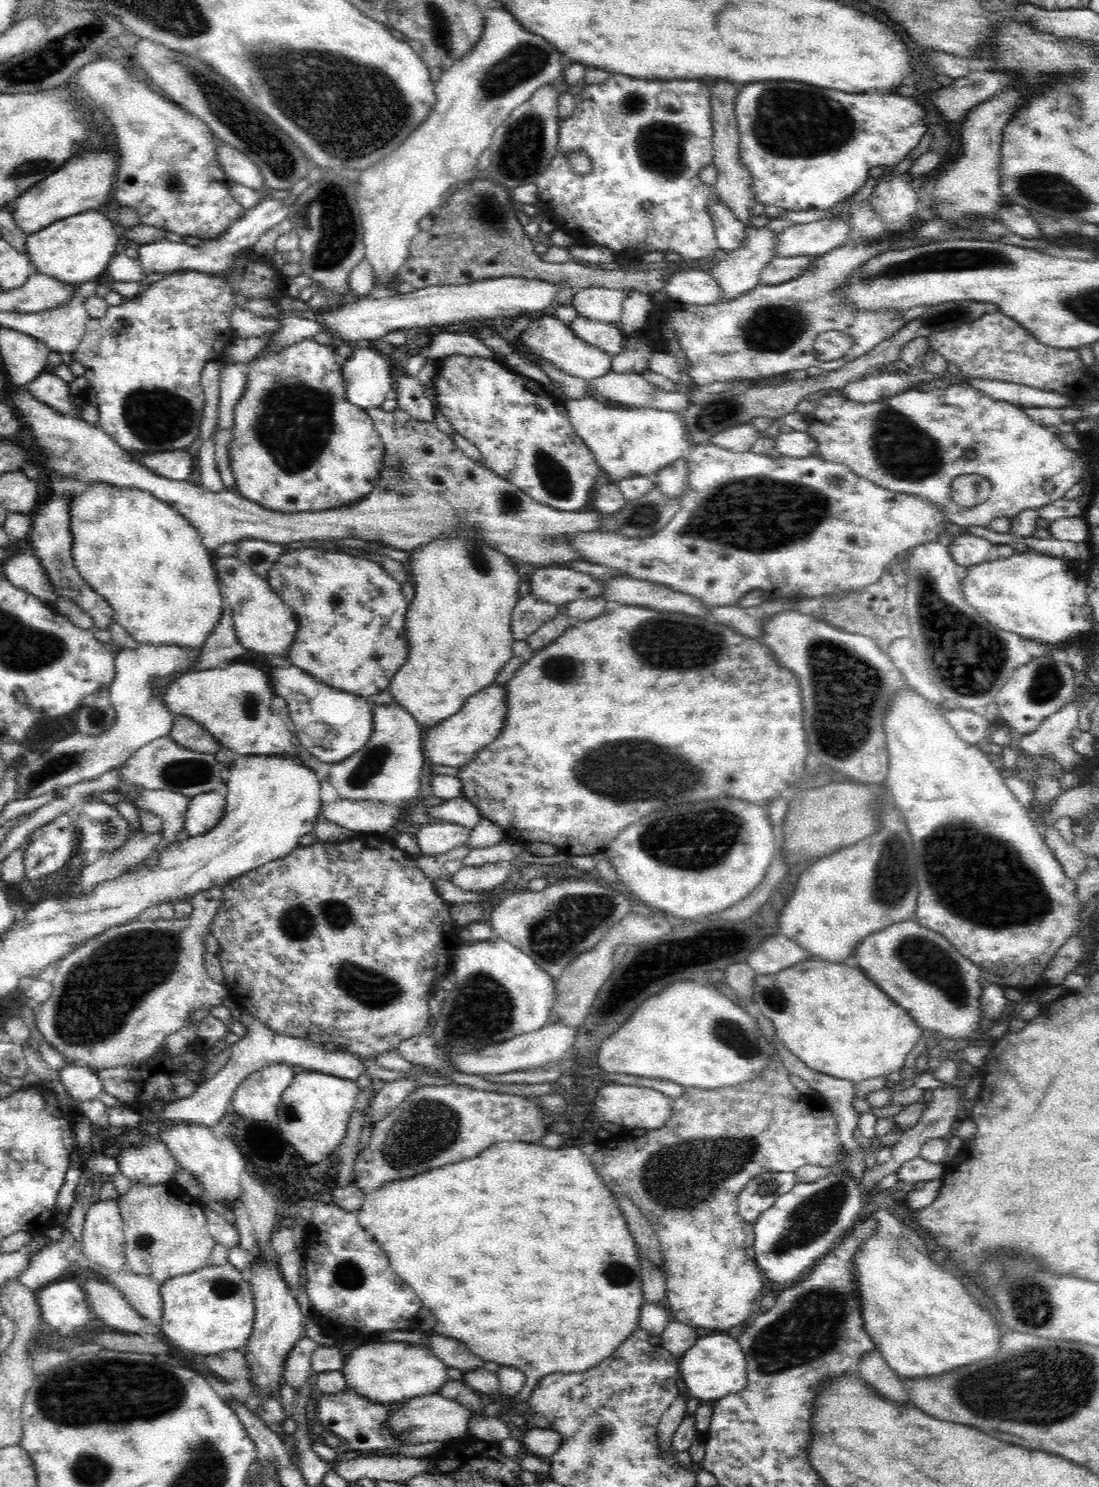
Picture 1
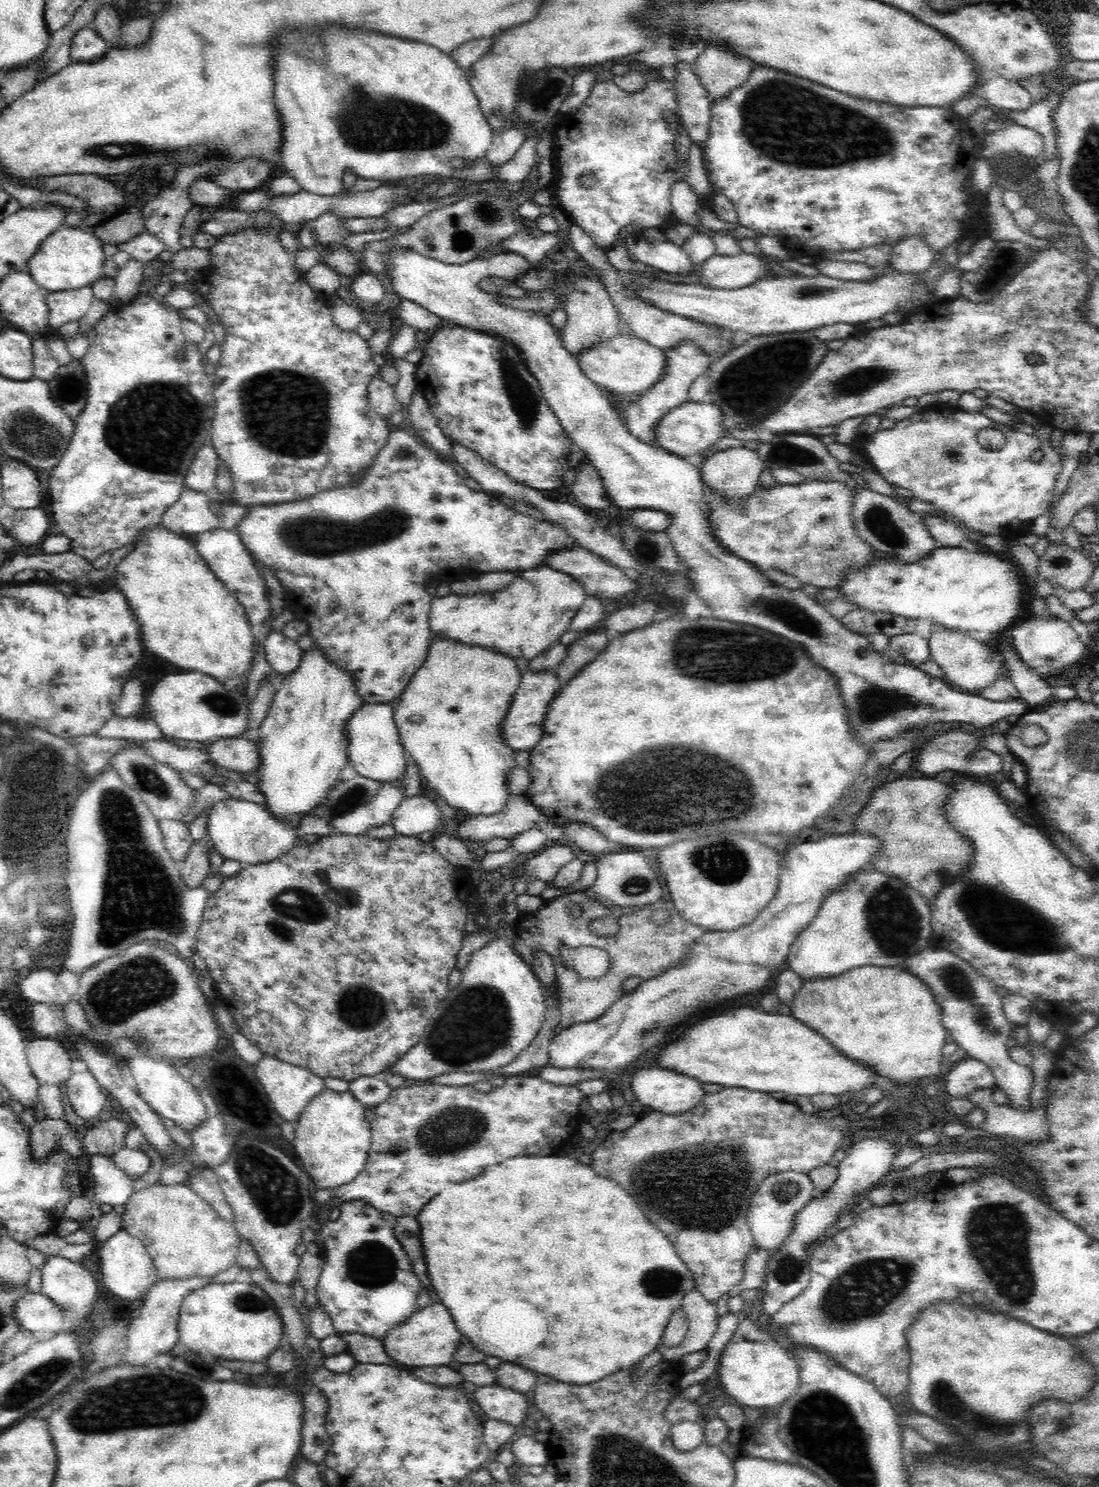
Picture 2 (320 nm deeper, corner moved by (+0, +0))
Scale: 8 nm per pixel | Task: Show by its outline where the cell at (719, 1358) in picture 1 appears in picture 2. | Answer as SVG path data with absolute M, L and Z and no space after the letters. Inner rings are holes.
M746 1304L744 1310L740 1310L740 1326L720 1354L719 1381L728 1396L732 1396L731 1402L738 1406L759 1409L780 1407L798 1392L801 1368L792 1357L792 1352L771 1338L768 1331L758 1330L758 1325L750 1320L750 1308L752 1306Z

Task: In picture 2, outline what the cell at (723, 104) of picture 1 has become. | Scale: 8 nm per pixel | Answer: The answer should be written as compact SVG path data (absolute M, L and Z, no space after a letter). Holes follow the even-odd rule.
M712 43L698 55L692 69L708 91L710 101L715 101L725 97L733 88L742 86L754 66L752 59L738 55L724 45Z

